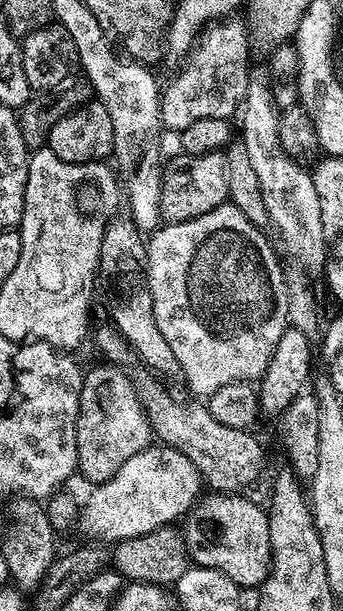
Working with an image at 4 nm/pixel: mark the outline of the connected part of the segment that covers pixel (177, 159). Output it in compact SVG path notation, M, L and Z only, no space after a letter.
M222 152L177 155L170 161L167 159L162 170L160 214L168 224L200 218L200 214L208 214L208 210L216 210L216 206L227 203L228 200L226 157Z

